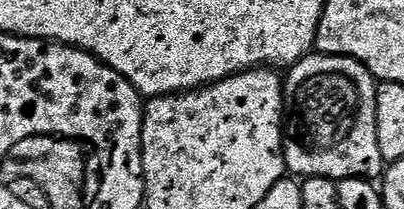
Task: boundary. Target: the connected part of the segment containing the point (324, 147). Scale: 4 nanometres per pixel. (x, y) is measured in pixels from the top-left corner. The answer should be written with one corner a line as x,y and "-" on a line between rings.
314,52
289,67
284,78
282,128
287,171
302,178
381,179
384,163
380,136
376,136
378,88
368,68
354,58

